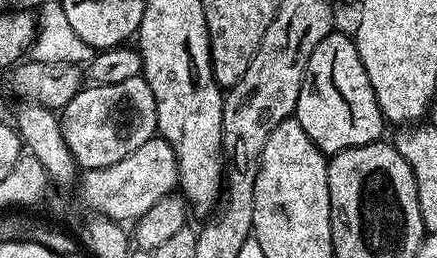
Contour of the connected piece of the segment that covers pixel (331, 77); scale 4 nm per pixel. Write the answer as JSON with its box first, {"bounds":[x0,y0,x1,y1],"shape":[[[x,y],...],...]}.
{"bounds":[293,29,383,157],"shape":[[[338,29],[331,30],[324,41],[312,49],[293,118],[327,157],[383,138],[382,110],[376,101],[372,81],[368,81],[368,73],[364,73],[364,61],[360,61],[358,47],[349,34],[341,35]]]}

